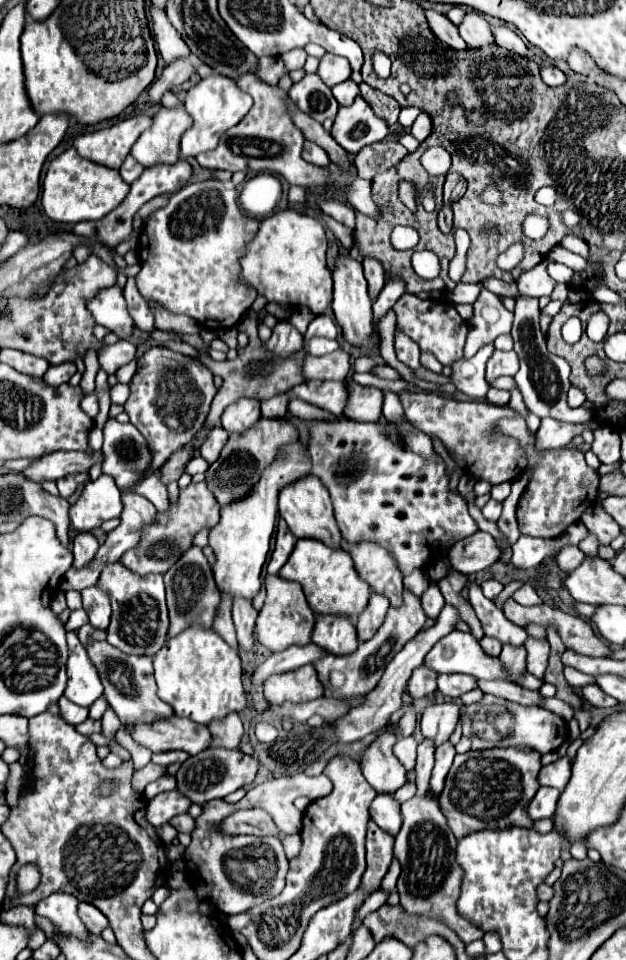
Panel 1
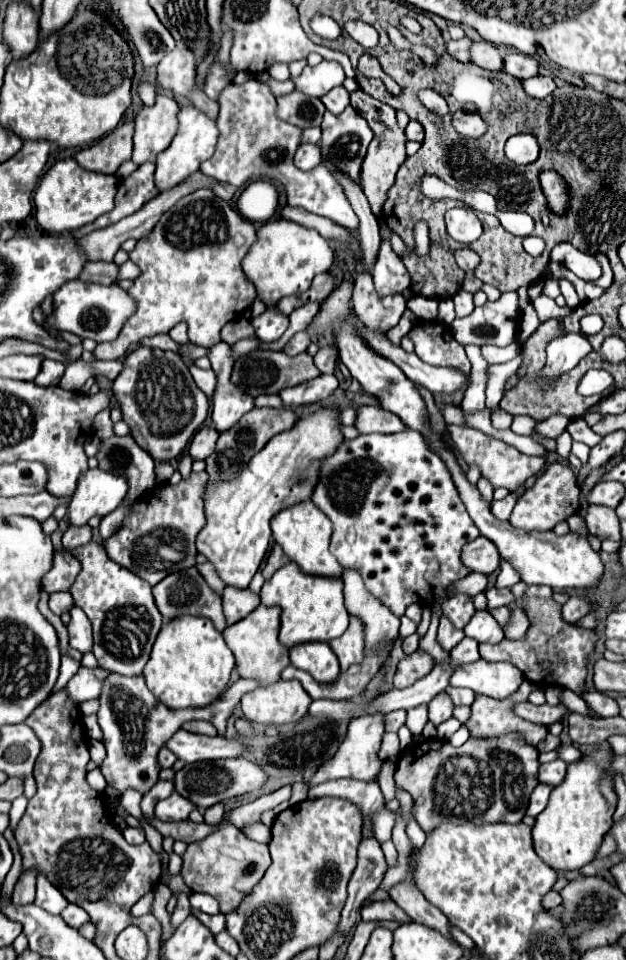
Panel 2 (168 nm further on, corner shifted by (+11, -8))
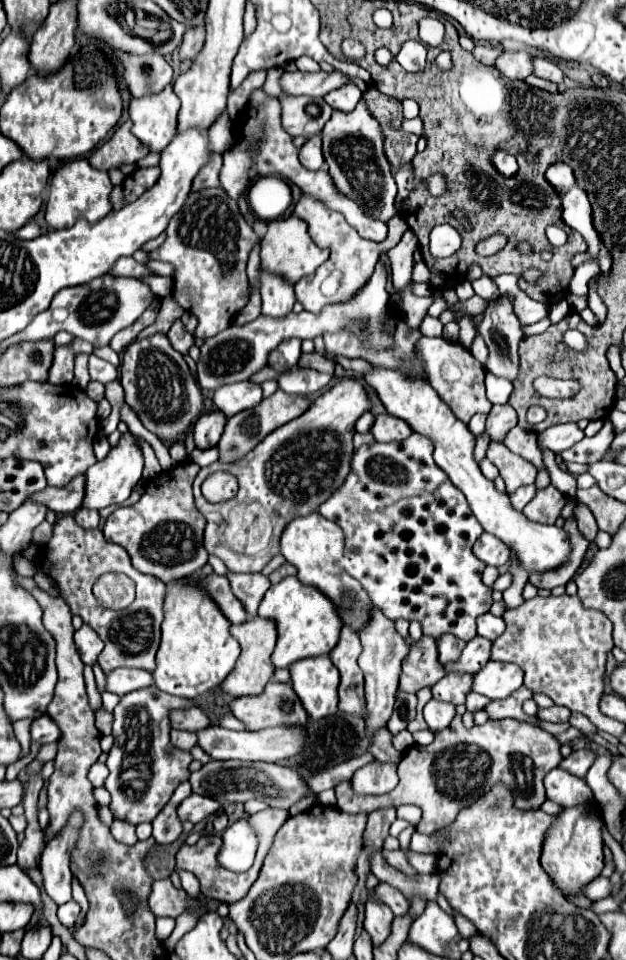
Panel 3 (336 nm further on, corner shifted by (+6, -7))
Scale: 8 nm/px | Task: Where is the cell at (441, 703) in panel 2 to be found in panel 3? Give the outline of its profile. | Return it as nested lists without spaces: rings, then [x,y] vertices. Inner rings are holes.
[[[450,673],[432,687],[432,695],[436,701],[460,705],[464,703],[466,693],[470,691],[470,681],[472,681],[472,675],[468,673]]]

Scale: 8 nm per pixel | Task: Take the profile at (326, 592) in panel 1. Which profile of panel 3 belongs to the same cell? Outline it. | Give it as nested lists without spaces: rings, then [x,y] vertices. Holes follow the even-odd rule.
[[[286,577],[272,585],[260,603],[258,615],[274,619],[278,625],[278,643],[272,655],[272,663],[276,667],[288,667],[290,663],[304,657],[330,653],[340,639],[342,619],[336,613],[336,605],[328,597],[322,597],[318,589],[302,585],[298,577]]]

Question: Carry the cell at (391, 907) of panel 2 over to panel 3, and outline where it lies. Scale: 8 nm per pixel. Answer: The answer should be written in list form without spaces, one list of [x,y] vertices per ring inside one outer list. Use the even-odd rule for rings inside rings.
[[[378,885],[374,889],[374,899],[388,905],[392,909],[394,915],[406,915],[408,913],[408,907],[410,907],[410,901],[406,901],[406,897],[402,897],[402,893],[398,893],[398,889],[390,889],[390,885]]]

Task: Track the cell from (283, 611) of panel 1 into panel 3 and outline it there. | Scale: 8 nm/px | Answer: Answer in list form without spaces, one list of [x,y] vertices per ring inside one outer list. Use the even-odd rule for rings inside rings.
[[[248,617],[244,623],[240,625],[232,625],[230,633],[238,639],[242,653],[236,661],[234,671],[226,677],[226,681],[222,683],[224,693],[232,695],[232,697],[242,697],[242,695],[258,695],[264,691],[266,683],[272,679],[274,675],[274,663],[272,663],[272,653],[274,653],[274,645],[276,645],[276,623],[272,619],[264,619],[264,617]]]

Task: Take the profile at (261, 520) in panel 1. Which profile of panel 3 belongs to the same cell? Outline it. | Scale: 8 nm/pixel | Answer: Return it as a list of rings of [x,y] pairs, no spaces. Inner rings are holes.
[[[342,379],[334,387],[324,391],[302,417],[296,417],[294,421],[290,421],[290,425],[284,425],[282,429],[276,429],[274,433],[266,435],[266,439],[256,449],[252,449],[250,455],[246,455],[242,461],[236,461],[234,465],[222,465],[216,461],[200,469],[194,479],[194,499],[196,507],[208,521],[204,531],[206,551],[220,557],[232,573],[258,573],[278,553],[278,539],[286,523],[316,511],[318,505],[322,505],[322,501],[326,501],[330,493],[334,493],[334,489],[344,483],[346,473],[350,471],[350,457],[354,451],[354,423],[368,409],[370,401],[364,387],[356,379]],[[216,471],[228,471],[238,479],[240,489],[234,501],[212,505],[200,493],[202,481]],[[246,501],[260,501],[260,505],[268,513],[274,513],[274,541],[270,543],[270,549],[262,553],[262,557],[242,557],[242,553],[234,553],[226,545],[226,541],[222,541],[222,525],[226,525],[224,513],[228,513],[234,505]]]

